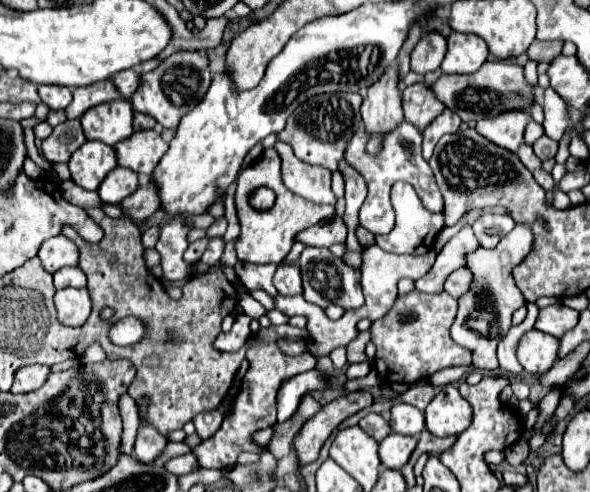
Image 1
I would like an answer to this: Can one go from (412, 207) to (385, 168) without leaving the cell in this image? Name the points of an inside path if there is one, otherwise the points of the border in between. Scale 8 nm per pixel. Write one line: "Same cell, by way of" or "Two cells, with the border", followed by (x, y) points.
Two cells, with the border (375, 235), (389, 234), (395, 226), (395, 210), (391, 201), (391, 189), (396, 182), (402, 181), (411, 184), (426, 210), (435, 213), (443, 211)

